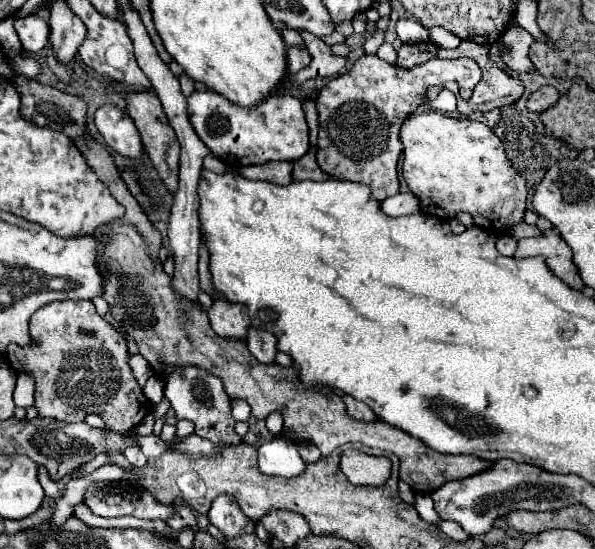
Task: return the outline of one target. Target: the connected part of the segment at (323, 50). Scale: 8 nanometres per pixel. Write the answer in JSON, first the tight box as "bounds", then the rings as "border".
{"bounds":[290,32,346,88],"border":[[[302,32],[302,38],[312,56],[312,62],[302,72],[298,72],[296,76],[290,78],[290,84],[294,88],[302,88],[302,84],[312,78],[332,78],[334,74],[338,74],[344,68],[346,56],[332,56],[330,48],[320,38],[316,38],[308,32]]]}

